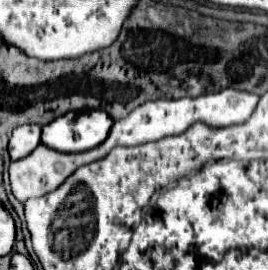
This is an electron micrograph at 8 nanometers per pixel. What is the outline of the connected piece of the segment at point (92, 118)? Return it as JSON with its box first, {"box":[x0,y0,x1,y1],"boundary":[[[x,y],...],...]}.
{"box":[41,111,113,153],"boundary":[[[105,111],[65,113],[41,129],[41,143],[61,153],[89,151],[107,139],[111,125],[113,121]]]}

